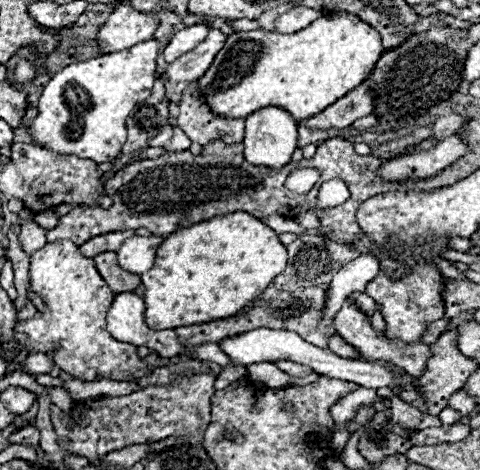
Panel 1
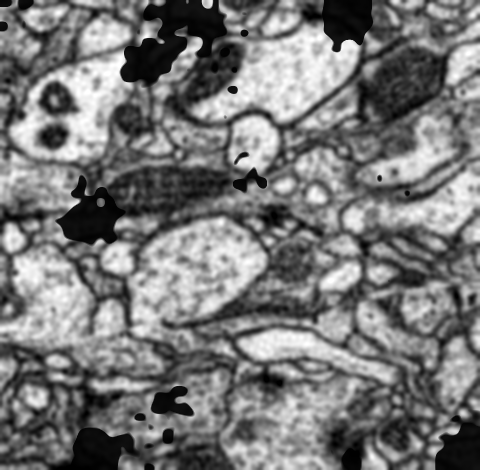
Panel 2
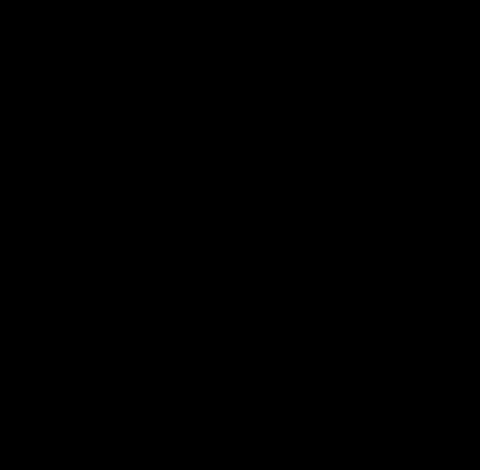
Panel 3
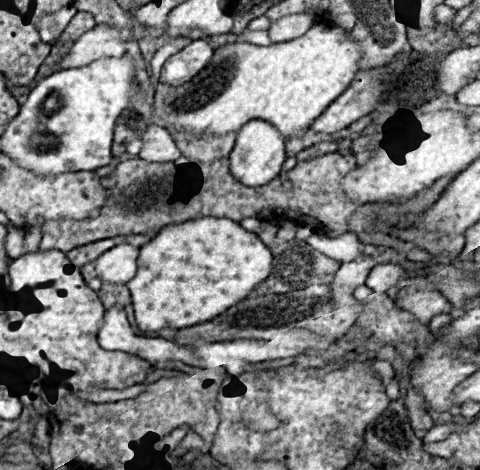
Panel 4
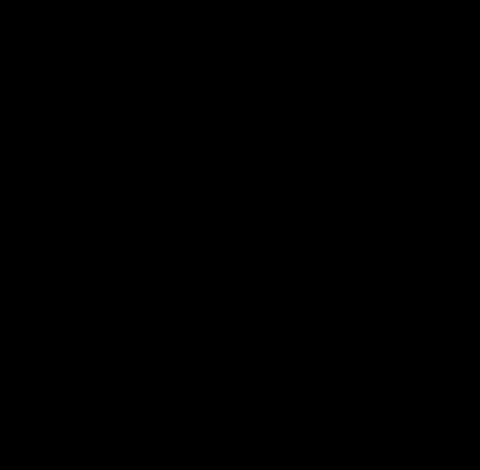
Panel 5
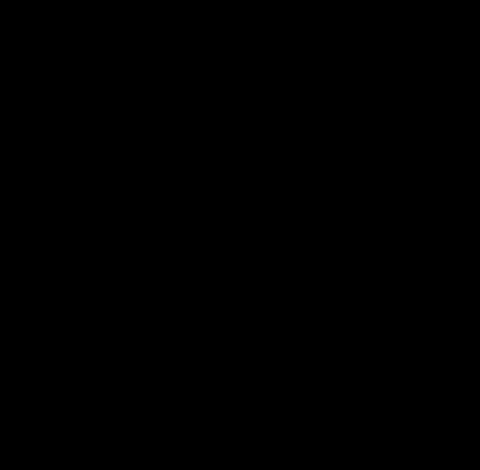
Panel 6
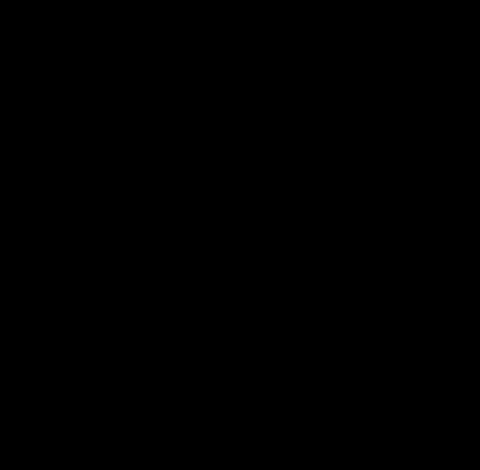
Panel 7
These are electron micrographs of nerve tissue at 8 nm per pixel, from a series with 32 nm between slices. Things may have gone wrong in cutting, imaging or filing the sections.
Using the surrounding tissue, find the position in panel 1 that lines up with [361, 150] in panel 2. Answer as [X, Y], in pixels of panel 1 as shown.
[378, 147]

